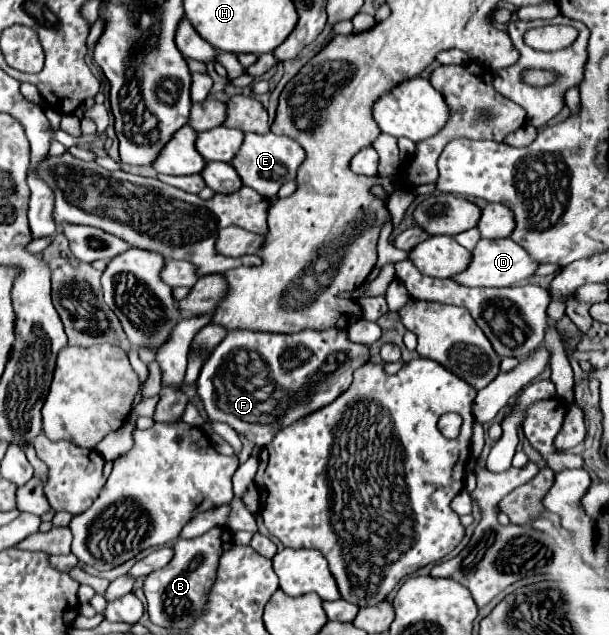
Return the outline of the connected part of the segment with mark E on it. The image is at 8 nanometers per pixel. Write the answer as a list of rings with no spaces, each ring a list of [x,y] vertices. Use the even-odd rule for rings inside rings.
[[[247,133],[245,137],[247,137],[247,141],[243,141],[243,149],[239,149],[239,157],[235,157],[235,161],[231,161],[231,165],[241,175],[243,185],[247,185],[247,187],[255,189],[259,195],[271,199],[277,195],[277,191],[283,183],[295,179],[299,165],[305,161],[305,151],[291,137],[279,137],[275,133],[267,133],[267,135]]]

